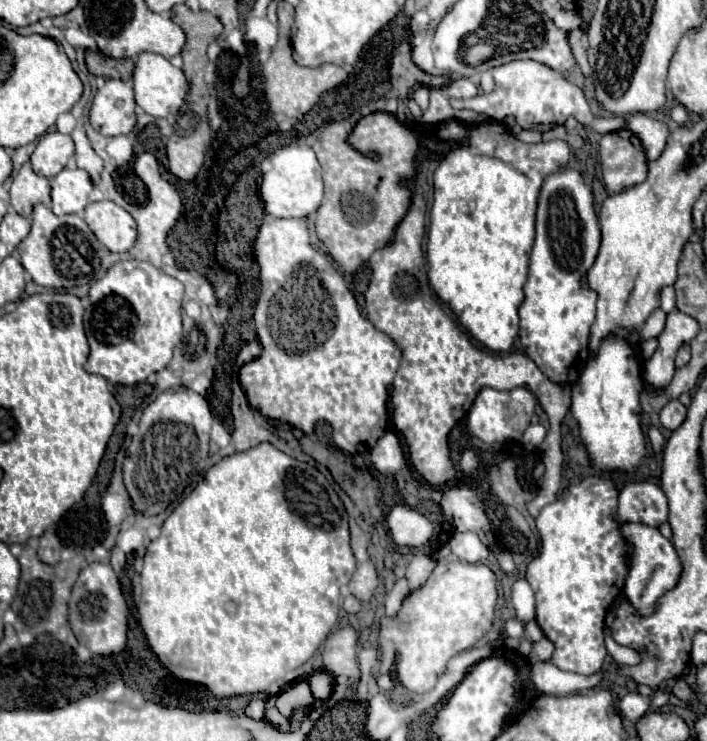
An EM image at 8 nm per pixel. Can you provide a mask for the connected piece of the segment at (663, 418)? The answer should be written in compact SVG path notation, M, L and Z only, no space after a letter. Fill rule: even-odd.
M670 400L660 412L660 422L668 430L678 428L682 424L682 420L686 420L686 408L678 400Z

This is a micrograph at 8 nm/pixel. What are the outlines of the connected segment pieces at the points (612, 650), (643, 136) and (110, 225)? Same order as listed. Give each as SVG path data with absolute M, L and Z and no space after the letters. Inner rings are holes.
M606 636L606 648L608 648L608 654L618 662L618 664L638 664L638 654L632 650L632 648L626 648L626 646L620 646L616 644L612 638Z
M634 114L628 122L628 128L640 138L648 162L658 160L658 156L666 148L666 140L668 140L666 124L658 122L658 120L652 120L646 114Z
M92 202L84 210L84 220L98 238L112 252L128 252L136 242L134 218L114 202Z

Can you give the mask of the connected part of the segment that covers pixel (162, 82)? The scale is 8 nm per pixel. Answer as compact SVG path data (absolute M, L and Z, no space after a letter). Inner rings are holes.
M181 51L180 54L176 54L172 58L164 58L160 54L152 54L152 52L142 52L138 56L138 60L136 60L134 78L132 78L134 80L136 104L144 112L148 112L150 116L154 116L154 118L166 118L168 114L176 114L180 110L180 106L184 104L186 90L188 90L188 82L186 82L184 74L182 74L183 59ZM172 65L177 68L174 68Z

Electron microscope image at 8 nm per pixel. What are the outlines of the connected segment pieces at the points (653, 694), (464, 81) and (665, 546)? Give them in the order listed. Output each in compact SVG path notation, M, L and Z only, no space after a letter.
M638 686L638 692L640 692L642 696L648 696L648 698L650 698L650 708L652 708L652 710L666 706L668 700L670 700L670 696L672 696L670 692L652 690L652 688L648 688L648 686Z
M460 78L460 80L454 80L446 88L446 92L452 98L474 98L478 94L478 86L470 78Z
M624 524L622 534L624 534L624 538L626 538L628 546L630 546L624 594L632 602L636 612L646 616L646 614L654 612L656 600L666 590L676 586L676 582L680 578L680 572L682 572L682 566L680 566L680 560L678 560L678 554L674 550L672 542L666 540L658 532L658 528L652 528L652 526L646 526L646 524Z

